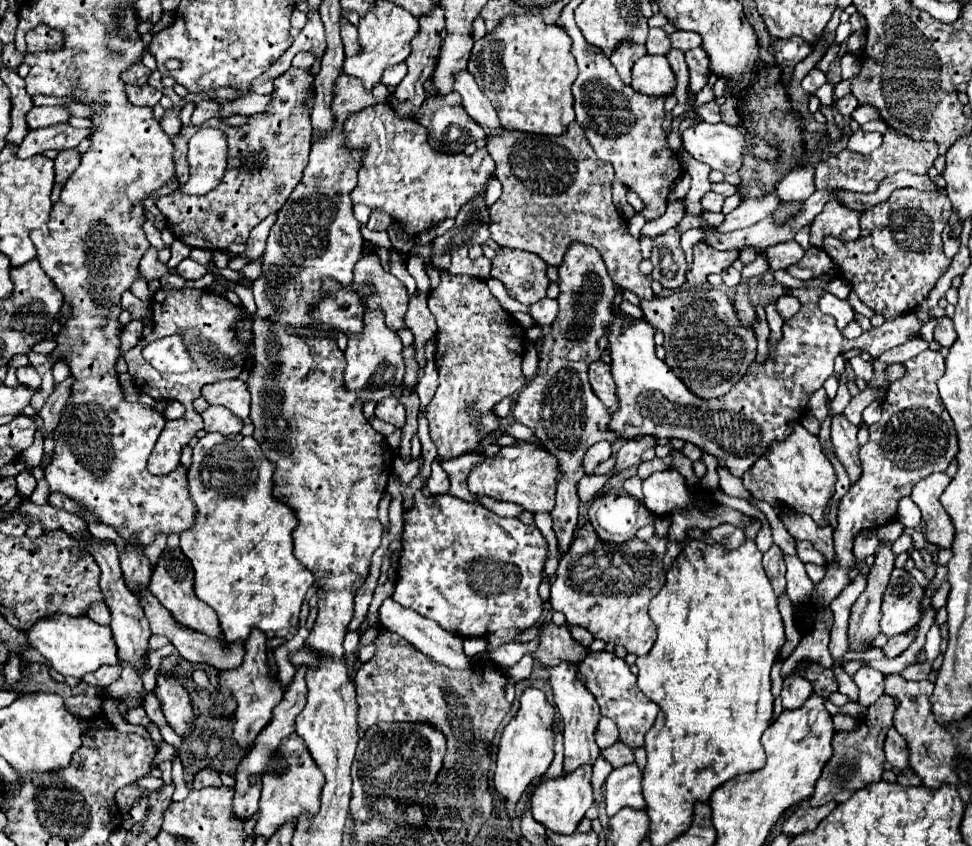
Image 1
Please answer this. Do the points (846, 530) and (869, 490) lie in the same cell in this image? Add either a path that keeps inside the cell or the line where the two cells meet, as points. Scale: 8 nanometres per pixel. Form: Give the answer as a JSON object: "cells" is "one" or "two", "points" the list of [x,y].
{"cells":"one","points":[[849,519]]}

